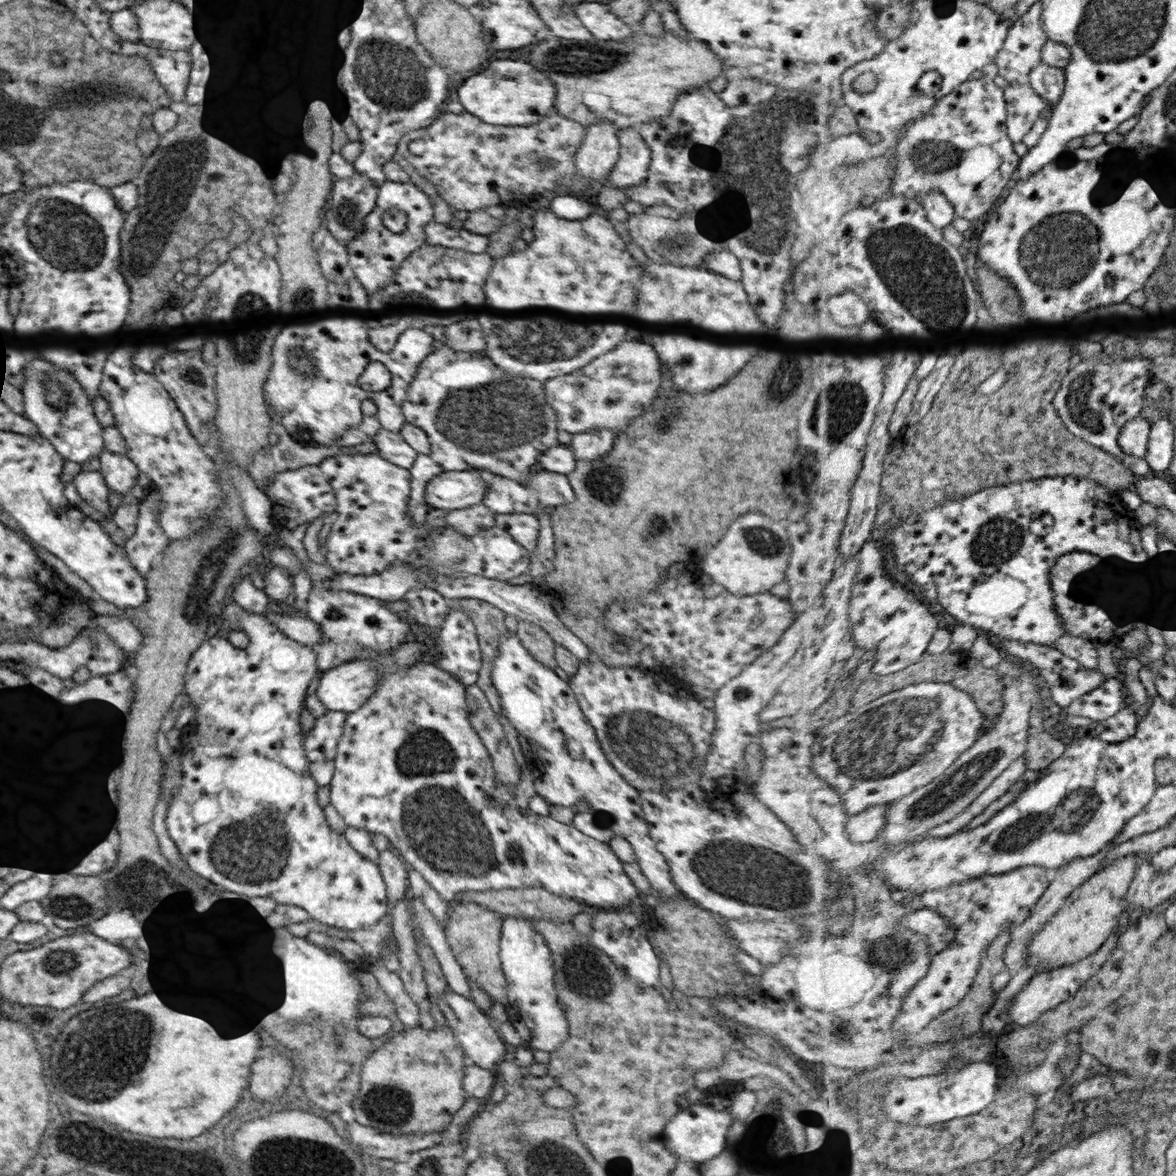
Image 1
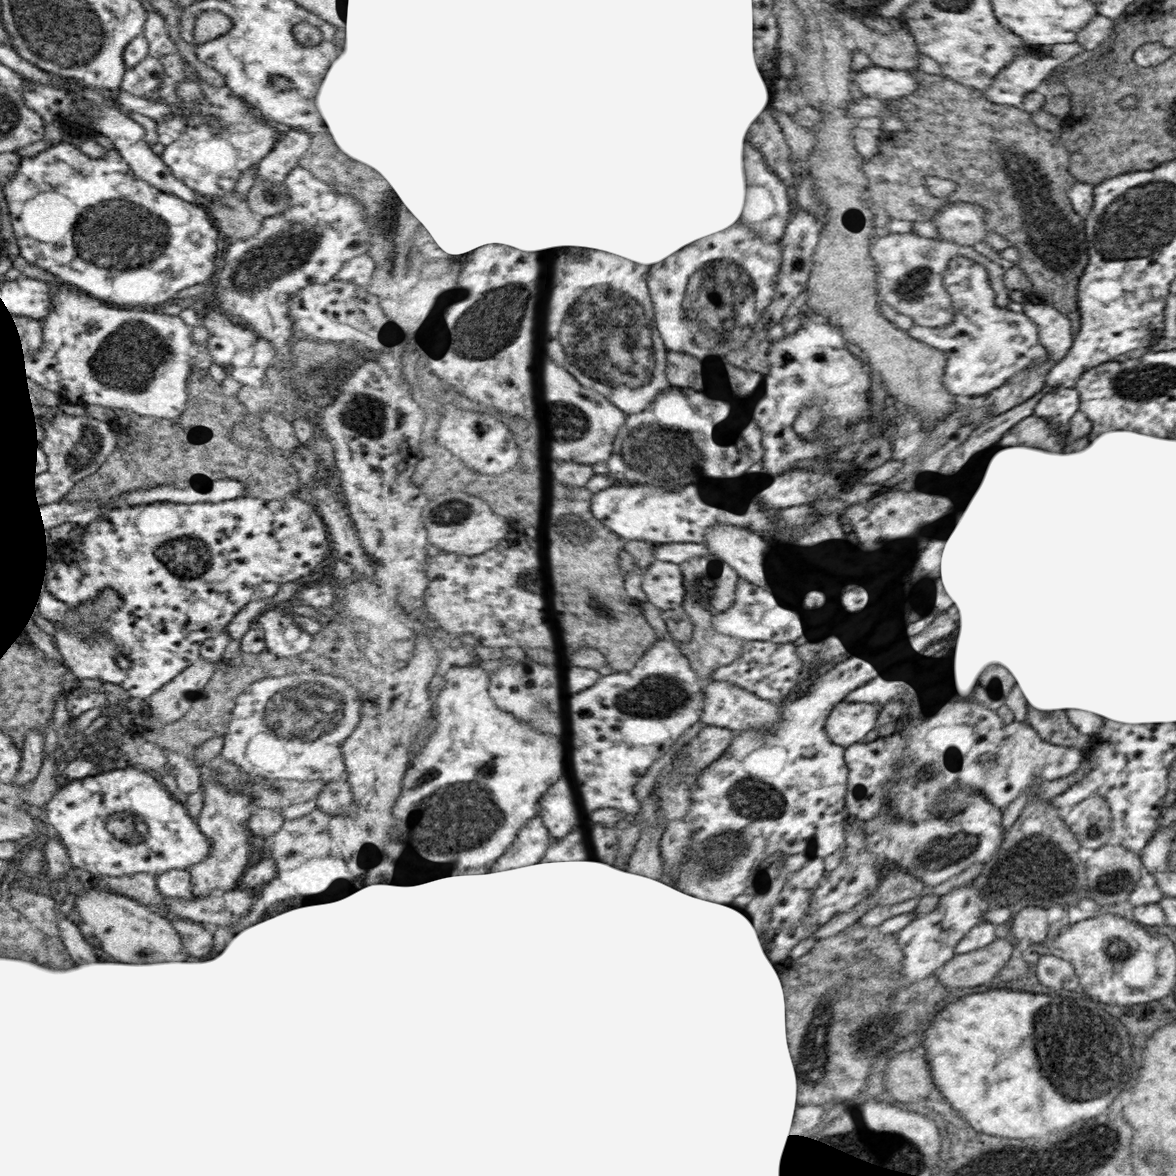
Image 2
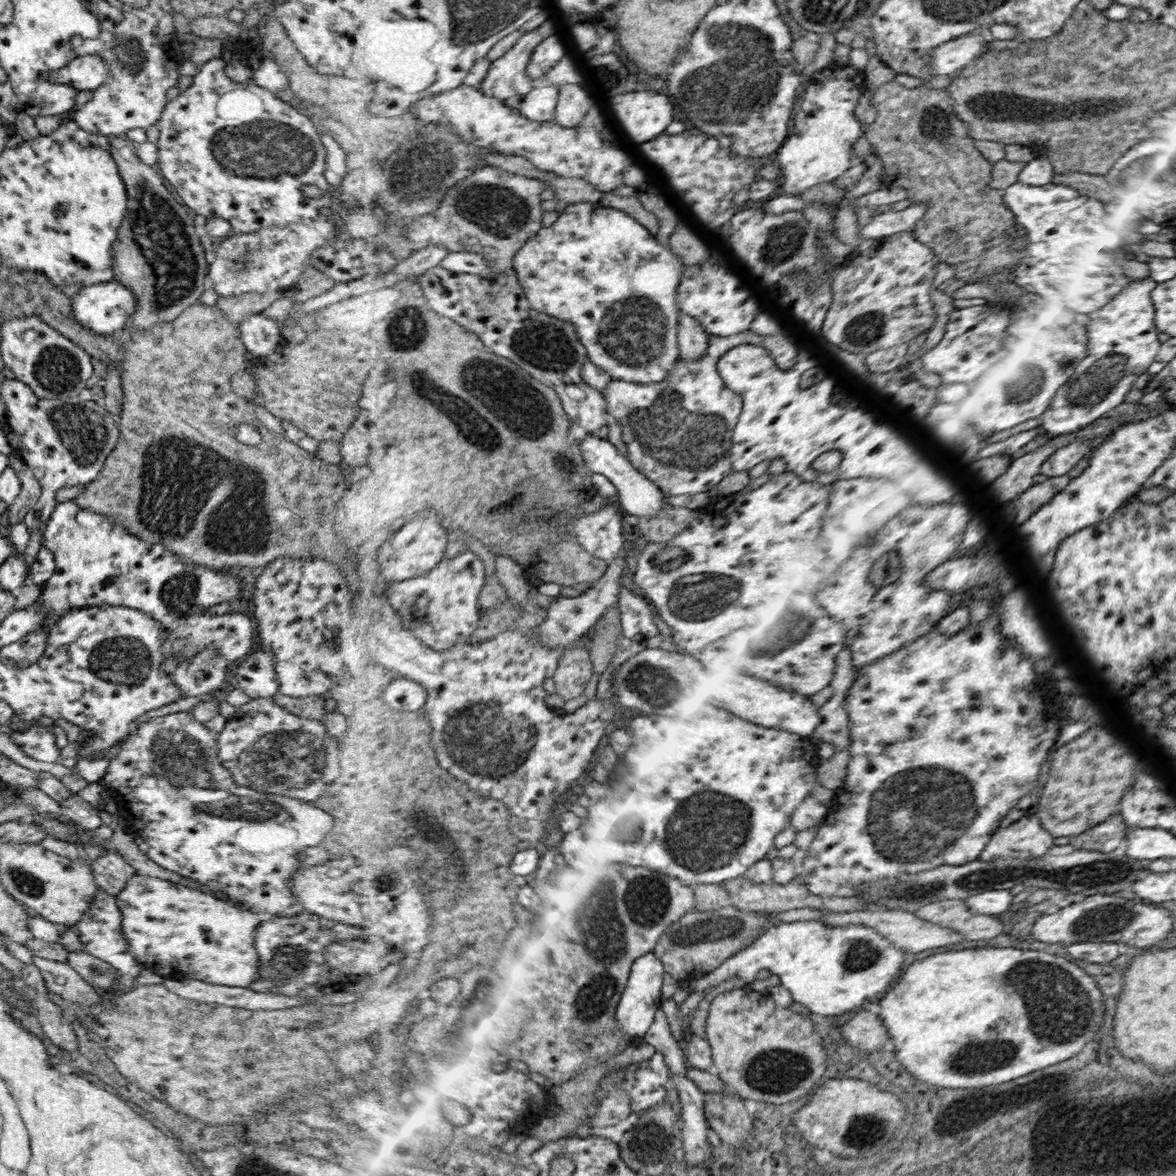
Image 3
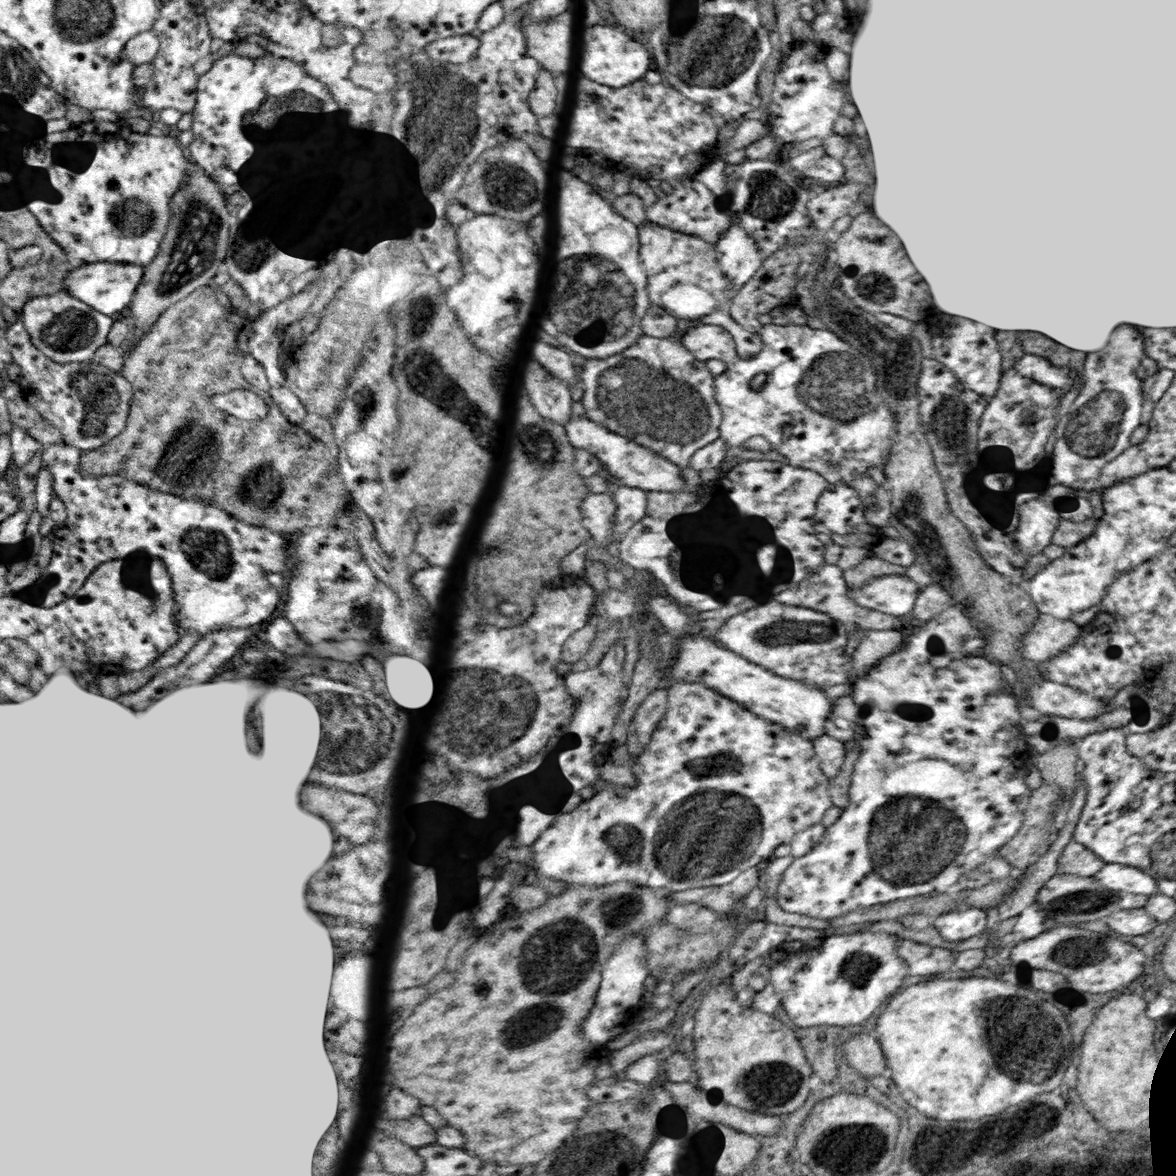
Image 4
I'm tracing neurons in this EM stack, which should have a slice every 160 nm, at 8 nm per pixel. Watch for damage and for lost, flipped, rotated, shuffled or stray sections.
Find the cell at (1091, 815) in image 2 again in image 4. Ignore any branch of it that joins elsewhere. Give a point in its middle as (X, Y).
(1077, 860)

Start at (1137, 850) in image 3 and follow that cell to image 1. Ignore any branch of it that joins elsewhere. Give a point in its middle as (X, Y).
(40, 884)

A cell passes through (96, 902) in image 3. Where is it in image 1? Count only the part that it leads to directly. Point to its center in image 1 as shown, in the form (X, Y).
(1043, 992)

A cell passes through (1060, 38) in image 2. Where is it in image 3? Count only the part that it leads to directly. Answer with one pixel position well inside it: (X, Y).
(954, 57)

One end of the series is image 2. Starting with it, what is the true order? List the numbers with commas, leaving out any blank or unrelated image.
2, 1, 4, 3

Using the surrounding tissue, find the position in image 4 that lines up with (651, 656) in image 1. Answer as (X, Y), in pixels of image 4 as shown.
(486, 618)

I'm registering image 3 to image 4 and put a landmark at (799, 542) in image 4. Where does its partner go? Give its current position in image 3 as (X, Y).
(821, 557)

